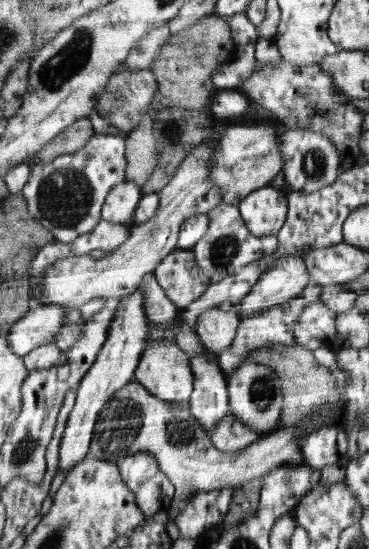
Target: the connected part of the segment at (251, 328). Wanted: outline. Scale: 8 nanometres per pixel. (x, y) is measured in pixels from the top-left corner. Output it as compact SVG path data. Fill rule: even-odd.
M312 277L308 280L306 288L302 290L298 297L288 300L283 305L275 304L268 309L264 309L260 314L254 316L240 316L239 330L236 333L234 344L223 351L223 353L217 354L217 362L222 369L222 373L226 378L230 377L236 369L242 365L242 361L252 353L256 351L256 348L274 347L276 345L284 345L288 347L291 345L297 345L294 336L294 325L296 319L302 314L304 307L311 302L319 301L321 298L321 290L323 286L320 284L314 284Z

